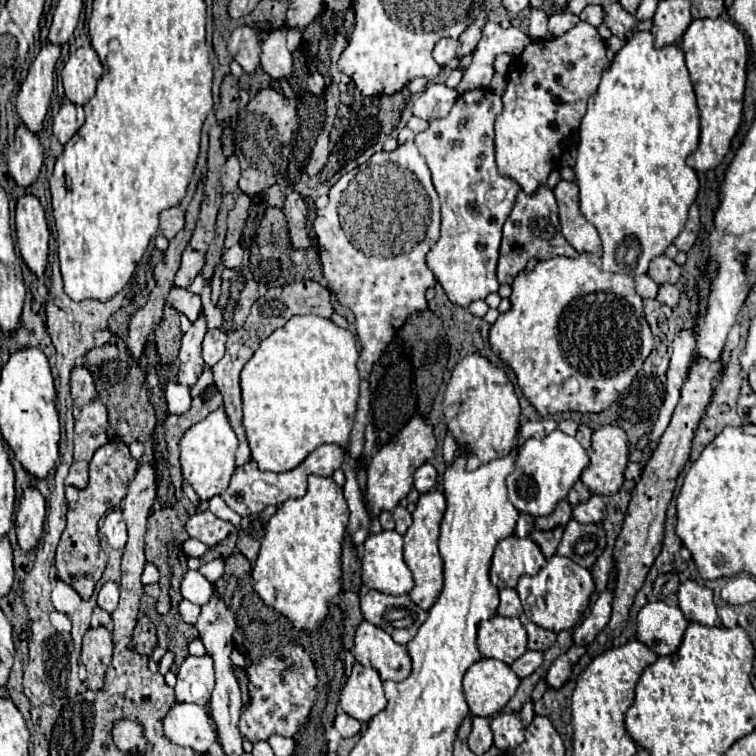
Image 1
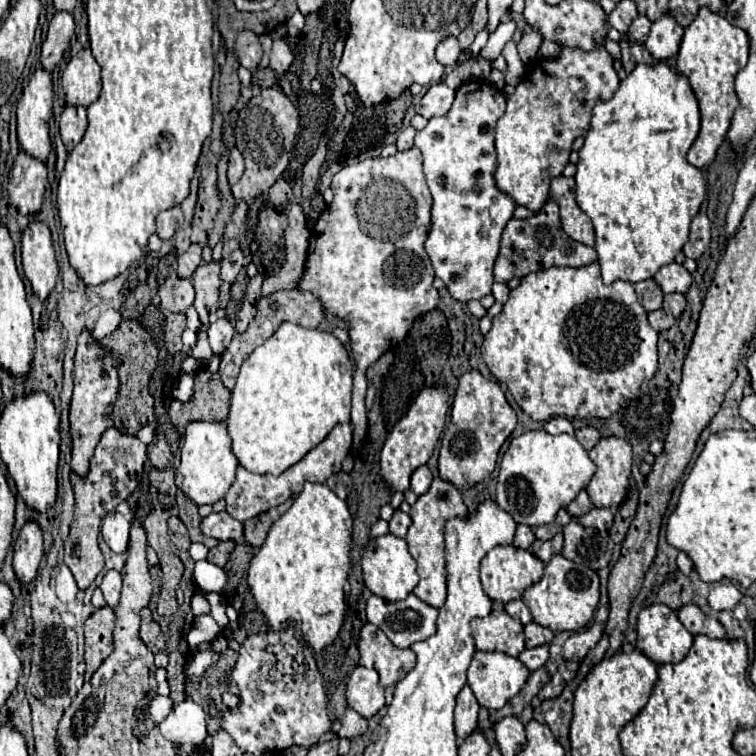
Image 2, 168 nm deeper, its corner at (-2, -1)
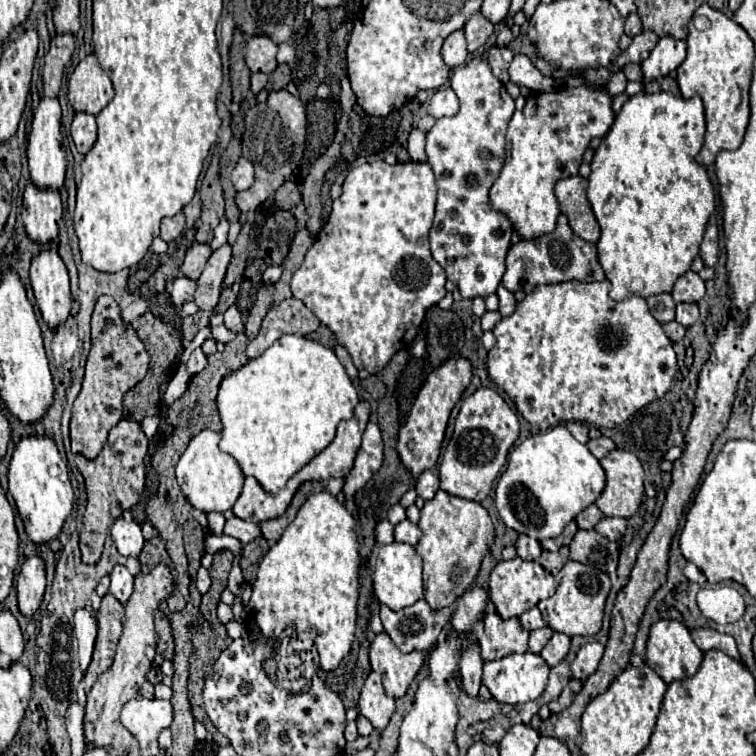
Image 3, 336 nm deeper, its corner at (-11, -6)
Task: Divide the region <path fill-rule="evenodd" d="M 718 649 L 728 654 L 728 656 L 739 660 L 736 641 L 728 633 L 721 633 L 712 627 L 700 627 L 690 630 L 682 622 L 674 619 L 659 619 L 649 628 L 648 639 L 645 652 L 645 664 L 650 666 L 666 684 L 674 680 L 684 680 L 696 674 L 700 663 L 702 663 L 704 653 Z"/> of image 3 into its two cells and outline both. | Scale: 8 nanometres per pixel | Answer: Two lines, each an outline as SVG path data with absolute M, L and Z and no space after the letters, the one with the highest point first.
M659 619L649 628L645 652L645 664L650 666L666 684L674 680L684 680L696 674L704 653L691 636L691 630L674 619Z
M700 627L691 630L691 636L696 646L706 653L713 649L722 650L728 656L739 660L741 657L738 653L736 641L728 633L721 633L712 627Z

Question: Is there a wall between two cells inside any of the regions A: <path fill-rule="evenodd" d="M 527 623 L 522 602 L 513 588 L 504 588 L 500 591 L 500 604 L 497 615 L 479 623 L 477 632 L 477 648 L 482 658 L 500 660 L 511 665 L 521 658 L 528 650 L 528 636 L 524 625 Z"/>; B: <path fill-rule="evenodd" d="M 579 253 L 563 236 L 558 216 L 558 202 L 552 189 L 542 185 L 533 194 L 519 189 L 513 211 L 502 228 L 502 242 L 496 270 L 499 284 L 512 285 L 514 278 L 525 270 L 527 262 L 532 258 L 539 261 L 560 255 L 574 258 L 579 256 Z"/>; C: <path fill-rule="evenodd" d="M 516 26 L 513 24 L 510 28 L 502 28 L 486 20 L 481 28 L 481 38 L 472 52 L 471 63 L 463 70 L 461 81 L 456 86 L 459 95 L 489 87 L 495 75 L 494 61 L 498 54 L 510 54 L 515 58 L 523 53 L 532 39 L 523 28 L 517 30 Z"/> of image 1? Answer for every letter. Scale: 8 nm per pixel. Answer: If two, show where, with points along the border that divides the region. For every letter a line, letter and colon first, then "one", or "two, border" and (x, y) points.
A: two, border (497, 615), (517, 617), (524, 624)
B: one
C: one

